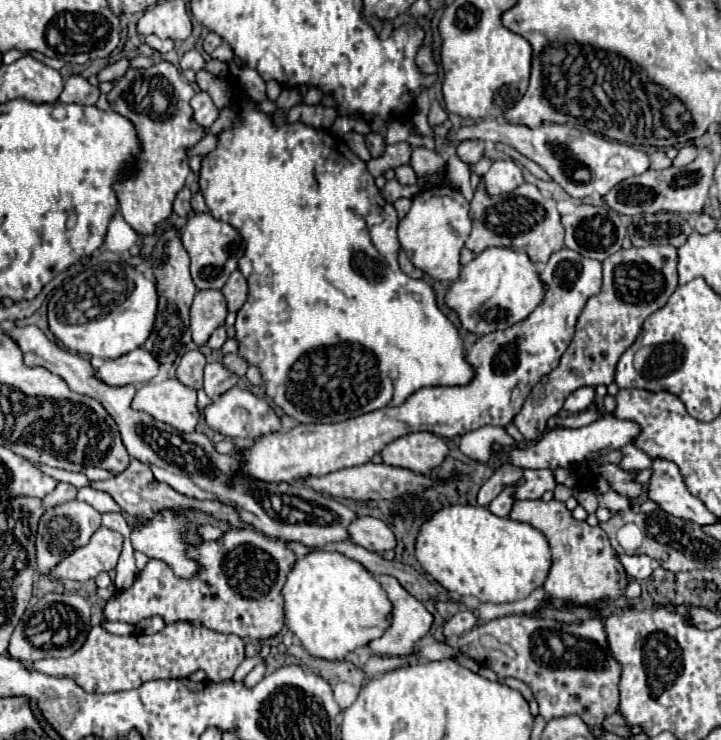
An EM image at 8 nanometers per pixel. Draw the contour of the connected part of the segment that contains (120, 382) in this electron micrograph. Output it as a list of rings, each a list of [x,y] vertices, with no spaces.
[[[138,348],[116,360],[108,360],[102,366],[94,368],[98,378],[108,386],[126,386],[126,384],[144,384],[150,382],[158,372],[158,362],[150,352]]]

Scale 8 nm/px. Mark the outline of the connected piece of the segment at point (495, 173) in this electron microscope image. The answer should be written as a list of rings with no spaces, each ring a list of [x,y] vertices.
[[[496,160],[492,168],[482,176],[486,182],[488,194],[506,194],[524,184],[524,176],[520,166],[514,160]]]

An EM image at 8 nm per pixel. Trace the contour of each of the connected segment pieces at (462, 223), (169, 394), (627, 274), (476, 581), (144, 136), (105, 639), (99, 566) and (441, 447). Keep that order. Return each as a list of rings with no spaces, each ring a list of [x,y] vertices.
[[[432,186],[412,200],[412,208],[398,226],[398,238],[410,262],[428,276],[442,282],[456,282],[460,276],[460,250],[470,234],[472,220],[468,216],[468,200],[460,190],[450,186]]]
[[[176,378],[140,386],[132,400],[132,408],[148,412],[180,432],[194,432],[202,416],[196,406],[196,390],[180,384]]]
[[[644,246],[644,248],[620,248],[618,252],[614,252],[610,258],[606,258],[602,262],[604,268],[604,280],[602,280],[602,290],[600,294],[592,296],[586,300],[586,306],[582,308],[578,322],[576,322],[576,332],[574,338],[568,346],[568,350],[564,352],[560,364],[556,370],[552,370],[550,374],[546,374],[530,392],[530,396],[526,398],[522,410],[516,414],[514,424],[516,428],[522,432],[522,436],[526,440],[538,440],[546,428],[546,420],[554,414],[560,412],[564,400],[578,388],[582,386],[592,386],[596,388],[598,384],[612,384],[614,382],[614,372],[616,372],[616,364],[620,360],[620,356],[634,344],[634,340],[638,338],[644,320],[654,314],[656,310],[660,310],[668,298],[674,294],[674,290],[678,288],[678,250],[674,246]]]
[[[450,506],[436,512],[428,522],[422,524],[416,540],[416,558],[422,568],[436,578],[446,590],[458,592],[460,596],[476,596],[480,602],[502,604],[524,600],[532,590],[544,586],[552,556],[548,540],[540,530],[530,524],[500,518],[482,506]]]
[[[160,62],[146,70],[128,68],[128,72],[118,78],[114,88],[108,92],[112,110],[134,122],[142,142],[142,150],[136,158],[138,164],[134,168],[134,178],[114,186],[120,214],[138,234],[154,234],[160,224],[172,216],[174,198],[186,184],[186,176],[190,174],[188,148],[196,146],[206,134],[204,128],[192,118],[190,98],[194,94],[194,88],[182,80],[178,68],[170,62]]]
[[[176,622],[176,624],[166,624],[160,632],[146,636],[146,634],[130,634],[130,636],[114,636],[106,632],[100,624],[96,624],[84,646],[74,652],[68,658],[44,658],[34,662],[34,670],[48,674],[48,676],[68,676],[74,678],[86,692],[124,692],[138,688],[146,680],[158,680],[158,678],[188,678],[196,670],[204,670],[208,674],[208,680],[212,682],[222,682],[230,680],[238,664],[244,660],[244,650],[246,642],[236,636],[236,634],[218,634],[210,628],[192,624],[192,622]]]
[[[100,526],[90,542],[70,556],[66,556],[58,566],[54,566],[52,576],[60,580],[90,580],[100,572],[108,572],[116,568],[118,556],[122,552],[122,534]]]
[[[414,432],[390,442],[380,454],[384,458],[384,464],[410,468],[418,474],[430,474],[430,470],[444,462],[448,446],[436,434]]]

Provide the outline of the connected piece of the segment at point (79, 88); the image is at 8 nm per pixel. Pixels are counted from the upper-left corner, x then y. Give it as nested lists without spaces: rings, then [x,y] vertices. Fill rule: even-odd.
[[[74,74],[66,80],[64,92],[60,94],[60,102],[76,102],[76,104],[96,104],[100,96],[100,88],[92,86],[84,76]]]

